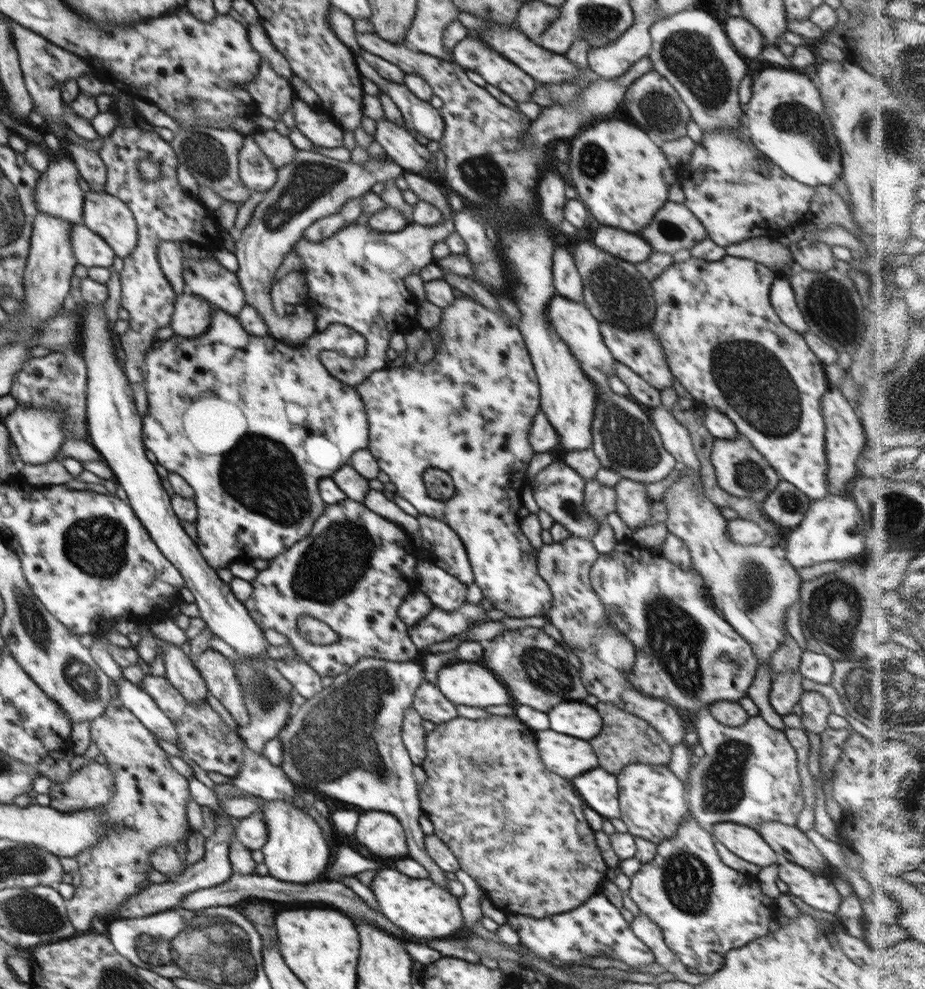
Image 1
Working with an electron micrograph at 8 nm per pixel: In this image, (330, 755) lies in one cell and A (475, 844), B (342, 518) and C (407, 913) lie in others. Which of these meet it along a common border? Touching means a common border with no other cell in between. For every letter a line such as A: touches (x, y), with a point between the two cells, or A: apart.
A: touches (419, 800)
B: touches (371, 659)
C: touches (438, 885)

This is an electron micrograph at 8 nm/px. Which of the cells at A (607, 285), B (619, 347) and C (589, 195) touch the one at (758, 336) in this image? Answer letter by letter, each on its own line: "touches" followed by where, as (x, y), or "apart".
A: touches (654, 302)
B: touches (662, 350)
C: apart

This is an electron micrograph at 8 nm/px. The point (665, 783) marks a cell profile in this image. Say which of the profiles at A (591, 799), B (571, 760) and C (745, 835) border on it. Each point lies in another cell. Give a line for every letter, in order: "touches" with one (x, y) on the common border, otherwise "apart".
A: touches (618, 796)
B: apart
C: apart

